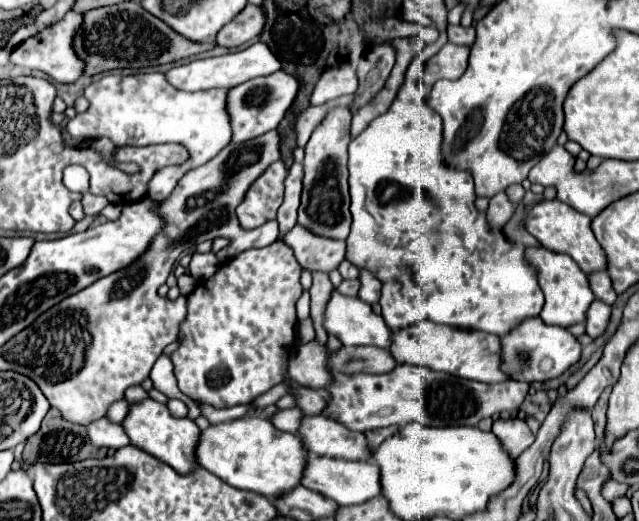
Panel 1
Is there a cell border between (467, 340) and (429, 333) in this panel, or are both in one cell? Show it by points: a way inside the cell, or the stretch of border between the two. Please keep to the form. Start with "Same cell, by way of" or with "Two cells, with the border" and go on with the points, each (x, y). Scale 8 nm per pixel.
Same cell, by way of (449, 346)

